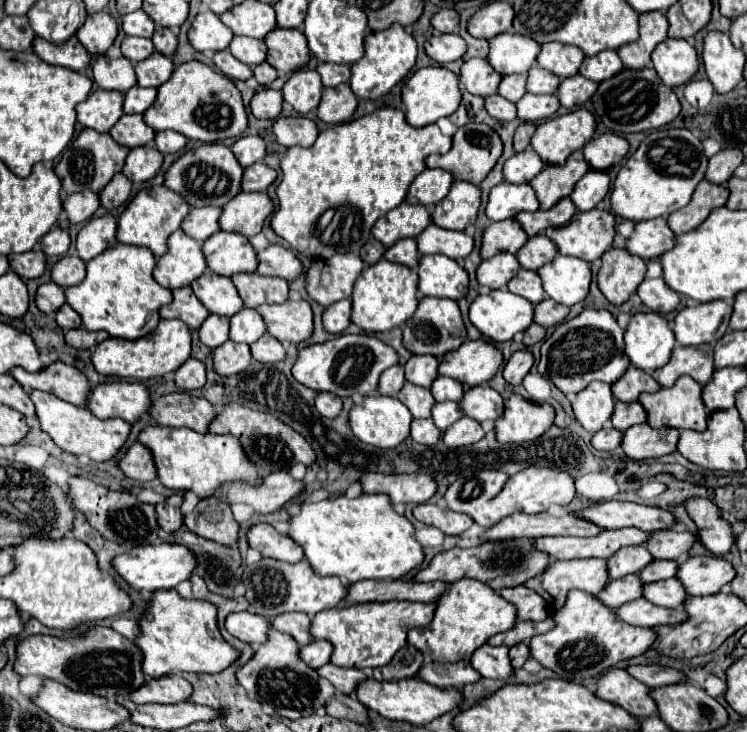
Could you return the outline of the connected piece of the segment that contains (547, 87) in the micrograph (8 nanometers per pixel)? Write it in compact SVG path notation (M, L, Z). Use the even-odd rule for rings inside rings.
M533 66L527 76L527 92L531 94L555 94L559 86L559 78L555 74L549 74L549 70L541 70L539 66Z

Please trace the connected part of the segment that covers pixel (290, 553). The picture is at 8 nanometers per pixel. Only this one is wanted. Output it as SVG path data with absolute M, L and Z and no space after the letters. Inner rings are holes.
M255 524L247 532L247 540L251 548L259 548L263 556L283 560L283 562L299 562L305 554L297 542L293 542L287 534L277 532L269 524Z

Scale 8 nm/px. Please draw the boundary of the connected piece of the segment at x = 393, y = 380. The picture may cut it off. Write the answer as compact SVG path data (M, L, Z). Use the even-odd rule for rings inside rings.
M391 366L387 368L381 378L379 378L379 392L385 396L397 396L397 392L403 388L405 376L403 376L403 366Z

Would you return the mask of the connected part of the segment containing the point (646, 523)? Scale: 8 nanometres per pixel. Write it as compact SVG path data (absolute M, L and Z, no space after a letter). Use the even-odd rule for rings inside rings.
M617 500L593 504L591 508L577 512L577 516L591 520L593 524L607 530L633 526L645 532L657 532L657 530L673 528L677 524L675 516L669 510L651 508L643 504L633 504L633 502L617 502Z

